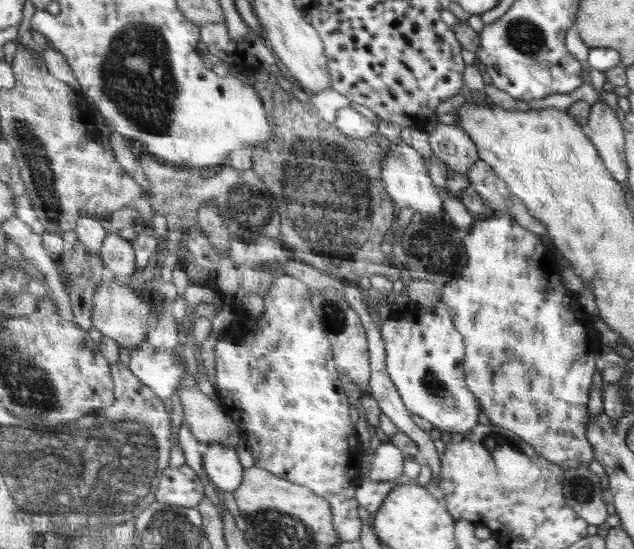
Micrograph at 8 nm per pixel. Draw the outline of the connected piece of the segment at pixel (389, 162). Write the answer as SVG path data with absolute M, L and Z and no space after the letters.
M404 141L393 144L389 151L389 156L384 159L381 167L381 178L385 182L385 189L389 193L389 197L394 199L398 209L414 209L423 216L433 216L442 209L442 201L436 193L437 187L430 181L430 173L428 170L428 162L425 157Z

